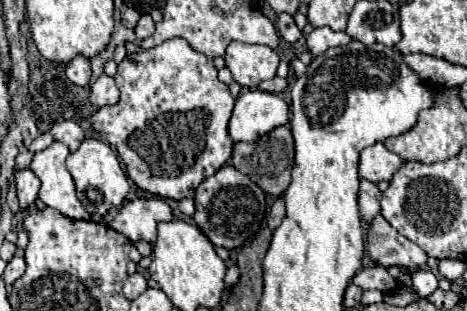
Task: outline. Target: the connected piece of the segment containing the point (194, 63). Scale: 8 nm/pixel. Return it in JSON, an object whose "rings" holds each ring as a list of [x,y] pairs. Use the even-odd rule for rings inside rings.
{"rings":[[[167,39],[167,41],[163,41],[161,45],[157,45],[153,49],[127,55],[117,67],[115,81],[117,81],[117,87],[121,91],[119,103],[117,105],[105,105],[97,113],[93,113],[91,125],[101,135],[103,141],[107,141],[111,147],[115,147],[119,151],[119,157],[125,163],[125,169],[127,169],[129,177],[135,181],[137,187],[141,187],[143,191],[149,191],[153,195],[159,195],[163,199],[177,199],[179,201],[179,199],[189,195],[189,189],[195,189],[205,177],[215,175],[215,171],[219,171],[229,161],[231,151],[233,151],[233,141],[227,133],[227,123],[229,123],[229,117],[231,117],[231,111],[233,111],[235,97],[229,93],[229,87],[217,79],[217,69],[213,67],[213,61],[207,55],[199,55],[197,51],[193,51],[185,39]]]}

